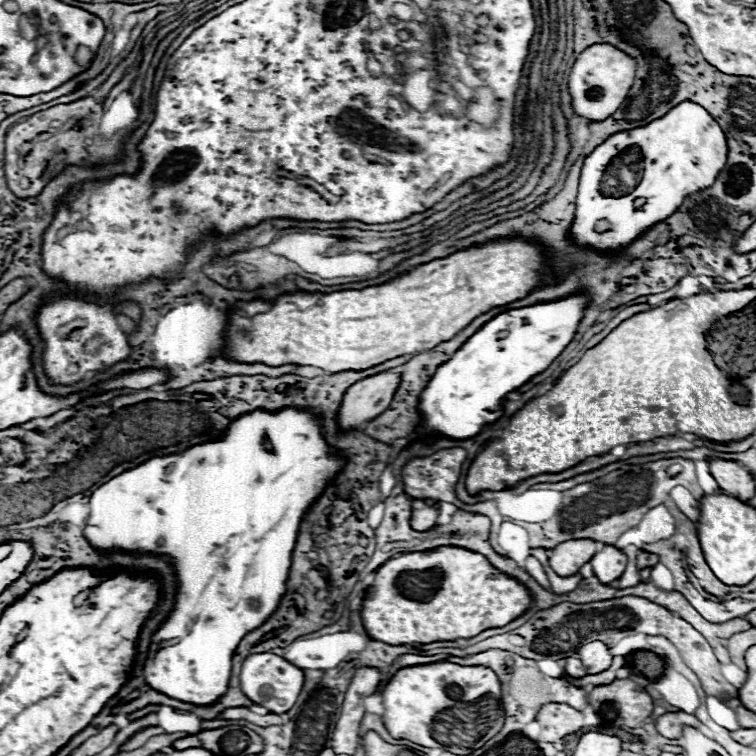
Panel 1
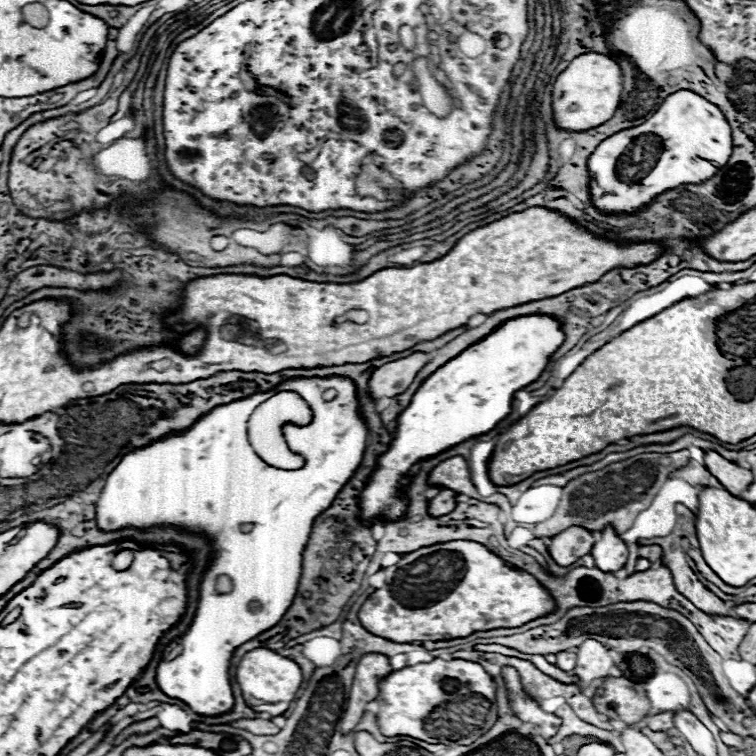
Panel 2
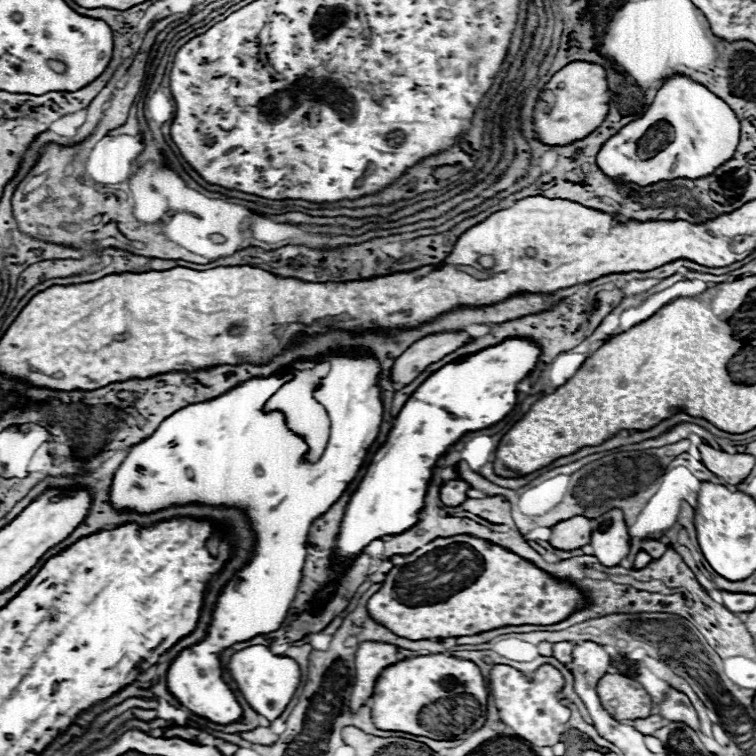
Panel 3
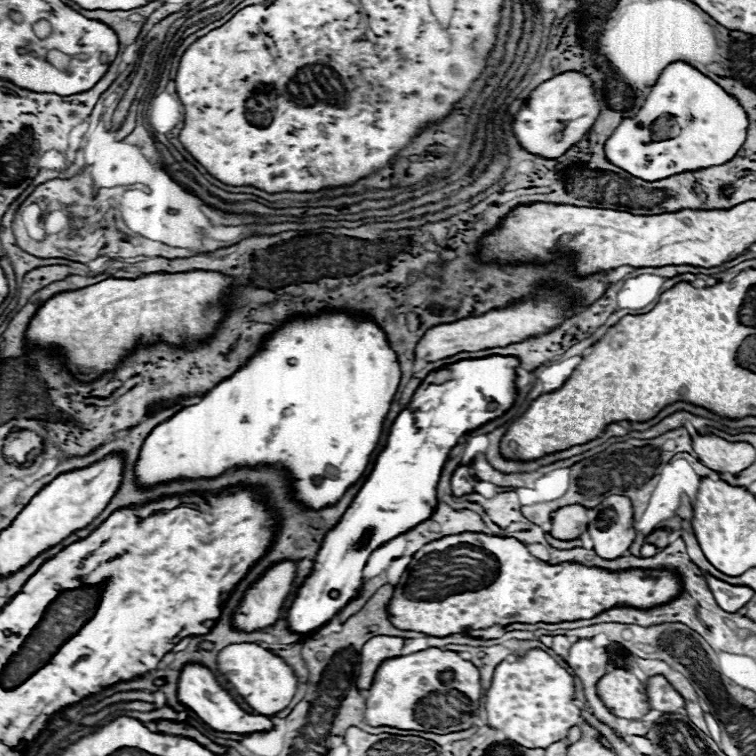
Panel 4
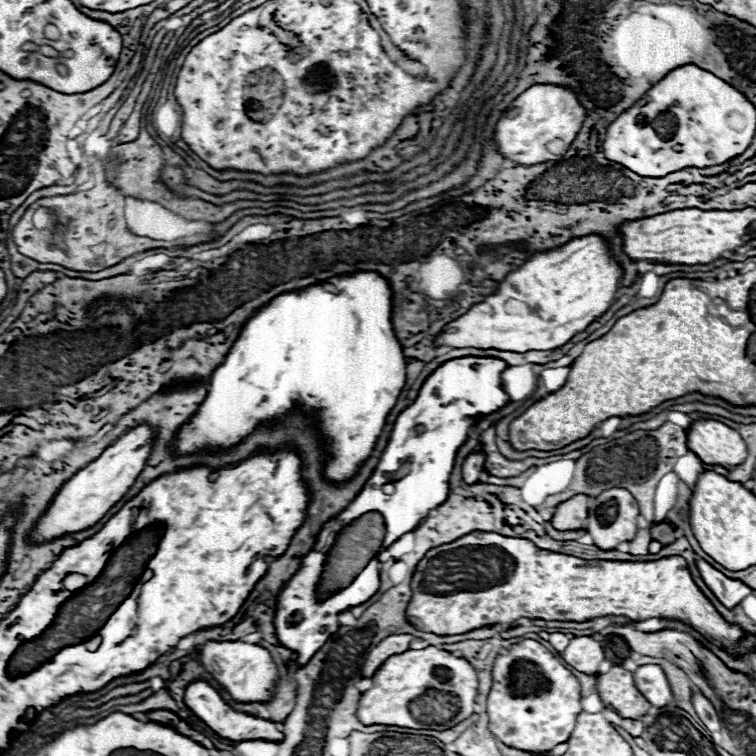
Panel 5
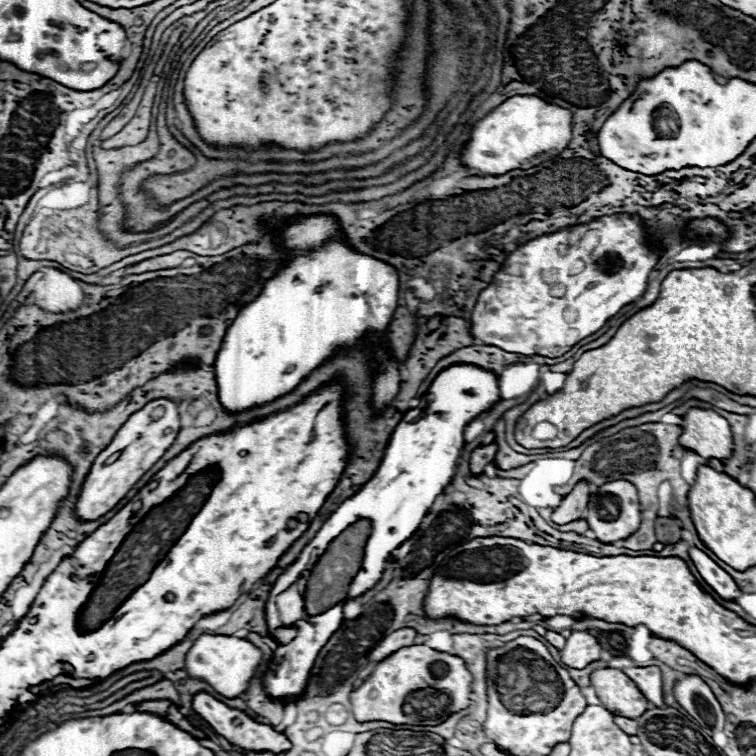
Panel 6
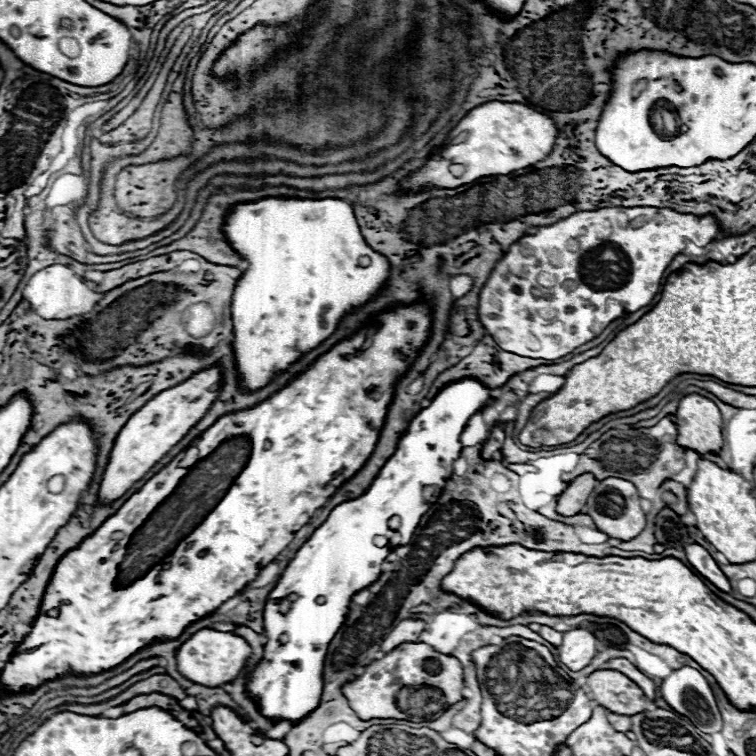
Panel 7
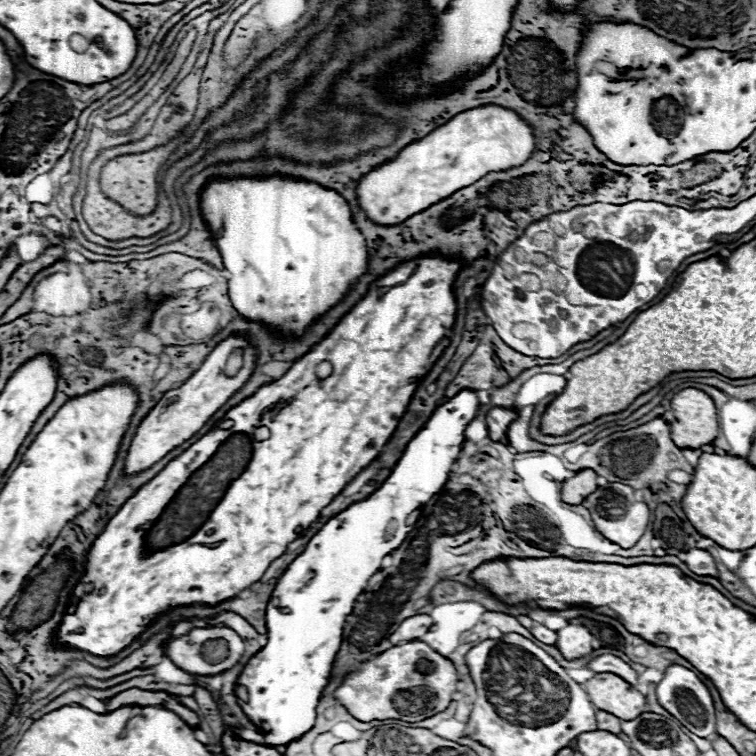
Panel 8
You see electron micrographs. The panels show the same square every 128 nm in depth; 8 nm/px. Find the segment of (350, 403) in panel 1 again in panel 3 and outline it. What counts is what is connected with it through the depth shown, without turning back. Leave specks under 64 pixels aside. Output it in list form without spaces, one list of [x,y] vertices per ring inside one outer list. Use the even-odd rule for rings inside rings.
[[[466,330],[458,332],[440,332],[424,336],[414,342],[402,356],[396,358],[392,366],[392,380],[398,386],[410,384],[426,366],[442,360],[446,354],[458,350],[462,344],[470,342],[472,336]]]

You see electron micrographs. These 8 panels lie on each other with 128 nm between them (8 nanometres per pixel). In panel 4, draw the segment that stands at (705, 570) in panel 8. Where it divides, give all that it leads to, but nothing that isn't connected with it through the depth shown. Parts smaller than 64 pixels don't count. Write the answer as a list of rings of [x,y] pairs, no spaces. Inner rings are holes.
[[[706,574],[706,582],[708,582],[708,588],[714,592],[714,598],[718,600],[718,606],[726,612],[740,610],[754,596],[752,588],[726,584],[726,582],[710,576],[710,574]]]

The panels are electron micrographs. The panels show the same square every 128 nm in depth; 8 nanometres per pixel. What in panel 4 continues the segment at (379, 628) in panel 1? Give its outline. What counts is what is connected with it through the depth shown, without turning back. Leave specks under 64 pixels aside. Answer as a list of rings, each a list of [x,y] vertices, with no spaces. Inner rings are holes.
[[[462,532],[444,536],[422,546],[414,556],[396,584],[394,598],[388,606],[390,622],[396,628],[422,632],[426,636],[450,636],[462,634],[466,630],[480,630],[490,628],[496,624],[558,624],[558,622],[572,622],[572,620],[586,620],[602,614],[604,610],[616,606],[634,606],[634,608],[654,608],[674,600],[682,590],[680,578],[672,570],[622,570],[610,572],[604,568],[590,568],[578,562],[562,562],[562,564],[548,564],[538,560],[528,552],[528,548],[516,538],[500,538],[490,534],[478,532]]]

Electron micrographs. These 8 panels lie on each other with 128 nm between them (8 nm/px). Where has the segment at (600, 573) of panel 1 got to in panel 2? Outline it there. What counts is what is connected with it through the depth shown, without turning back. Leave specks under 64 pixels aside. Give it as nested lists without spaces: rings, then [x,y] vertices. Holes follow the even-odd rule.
[[[608,524],[600,532],[600,540],[594,544],[590,554],[594,556],[594,562],[602,572],[618,572],[626,564],[628,546],[616,534],[616,530]]]

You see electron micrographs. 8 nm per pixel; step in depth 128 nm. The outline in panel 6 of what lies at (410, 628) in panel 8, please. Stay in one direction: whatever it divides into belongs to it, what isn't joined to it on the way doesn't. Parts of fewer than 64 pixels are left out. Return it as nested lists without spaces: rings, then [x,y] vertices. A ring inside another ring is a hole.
[[[400,628],[392,634],[388,634],[372,652],[370,652],[370,662],[380,662],[386,656],[390,656],[392,652],[404,648],[404,646],[412,646],[414,638],[416,638],[416,630],[414,628]]]

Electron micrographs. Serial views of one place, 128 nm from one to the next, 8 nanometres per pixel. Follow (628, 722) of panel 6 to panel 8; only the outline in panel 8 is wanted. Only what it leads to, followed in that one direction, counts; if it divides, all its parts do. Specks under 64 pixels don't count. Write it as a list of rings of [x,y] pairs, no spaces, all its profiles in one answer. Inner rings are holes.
[[[598,710],[596,712],[596,720],[598,720],[598,728],[608,730],[608,732],[614,732],[614,734],[620,734],[620,720],[616,716]]]

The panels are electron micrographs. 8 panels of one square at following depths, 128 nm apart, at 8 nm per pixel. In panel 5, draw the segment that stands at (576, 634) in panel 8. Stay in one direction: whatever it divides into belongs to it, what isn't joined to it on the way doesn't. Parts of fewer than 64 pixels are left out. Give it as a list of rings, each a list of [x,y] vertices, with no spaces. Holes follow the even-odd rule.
[[[574,636],[562,652],[562,660],[584,674],[598,674],[598,666],[604,660],[604,650],[592,636]]]

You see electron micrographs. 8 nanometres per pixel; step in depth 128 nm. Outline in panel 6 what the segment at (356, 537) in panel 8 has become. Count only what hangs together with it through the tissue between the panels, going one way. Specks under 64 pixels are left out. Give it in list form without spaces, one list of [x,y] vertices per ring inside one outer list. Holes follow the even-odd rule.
[[[456,364],[436,376],[428,394],[422,396],[420,406],[408,410],[400,420],[398,428],[394,430],[394,436],[390,438],[390,444],[386,446],[382,464],[378,466],[376,474],[350,500],[344,500],[328,516],[326,524],[322,524],[314,540],[310,540],[310,544],[300,552],[298,560],[278,576],[266,602],[266,626],[270,632],[282,626],[280,618],[274,616],[274,598],[292,584],[296,584],[298,590],[304,594],[310,570],[314,568],[320,554],[326,550],[326,544],[330,544],[350,524],[362,518],[368,518],[372,522],[372,530],[364,546],[362,566],[356,572],[356,578],[352,580],[352,586],[348,590],[348,598],[364,594],[382,578],[384,564],[390,552],[398,548],[402,542],[406,542],[418,530],[422,518],[434,504],[436,496],[452,482],[456,460],[464,448],[466,424],[472,422],[490,406],[494,406],[498,400],[500,400],[498,378],[492,372],[486,372],[478,366]],[[338,602],[336,606],[328,608],[320,616],[304,616],[302,620],[294,622],[296,636],[288,644],[280,644],[274,650],[272,662],[270,662],[270,666],[268,666],[266,674],[264,674],[262,686],[264,686],[264,692],[270,698],[290,700],[290,698],[300,698],[302,696],[302,692],[306,690],[306,684],[308,684],[308,678],[310,678],[310,670],[314,666],[314,660],[316,660],[318,652],[324,648],[324,644],[330,640],[330,636],[338,630],[338,626],[344,620],[342,606],[344,606],[344,602]]]

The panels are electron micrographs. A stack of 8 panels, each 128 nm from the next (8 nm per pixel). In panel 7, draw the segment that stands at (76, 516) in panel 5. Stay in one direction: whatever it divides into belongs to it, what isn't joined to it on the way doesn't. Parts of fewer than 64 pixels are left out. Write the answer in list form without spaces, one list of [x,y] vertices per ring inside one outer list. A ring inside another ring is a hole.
[[[214,364],[202,372],[196,372],[178,386],[172,386],[156,394],[146,406],[142,406],[120,430],[116,444],[110,454],[108,468],[100,482],[100,502],[108,504],[120,498],[136,480],[140,480],[172,446],[176,446],[190,428],[194,428],[204,414],[210,410],[212,402],[218,398],[220,390],[212,390],[216,378],[220,376],[220,366]]]

